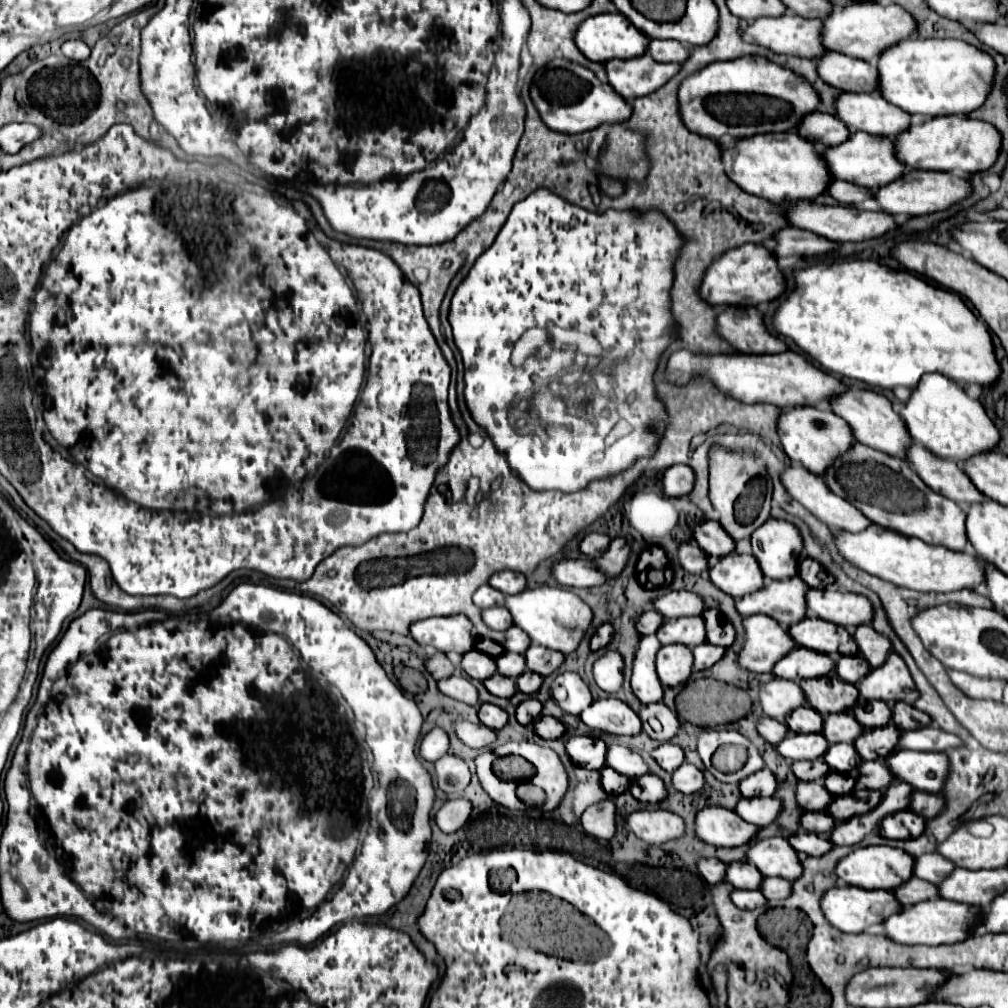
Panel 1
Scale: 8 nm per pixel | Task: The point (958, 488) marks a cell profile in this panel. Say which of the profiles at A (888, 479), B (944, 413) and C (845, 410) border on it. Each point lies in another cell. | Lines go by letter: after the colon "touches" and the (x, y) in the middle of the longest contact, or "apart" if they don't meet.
A: touches (932, 488)
B: touches (937, 454)
C: touches (908, 451)

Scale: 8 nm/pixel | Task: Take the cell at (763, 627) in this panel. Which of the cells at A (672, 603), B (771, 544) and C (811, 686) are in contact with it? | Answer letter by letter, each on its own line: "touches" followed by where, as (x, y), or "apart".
A: apart
B: apart
C: apart

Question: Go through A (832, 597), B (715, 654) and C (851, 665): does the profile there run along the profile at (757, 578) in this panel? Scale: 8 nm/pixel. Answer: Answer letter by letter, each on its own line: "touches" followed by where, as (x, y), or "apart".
A: apart
B: apart
C: apart

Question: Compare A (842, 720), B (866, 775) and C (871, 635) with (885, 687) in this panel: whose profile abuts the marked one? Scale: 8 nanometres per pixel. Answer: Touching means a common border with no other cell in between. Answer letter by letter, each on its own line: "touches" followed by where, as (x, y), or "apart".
A: apart
B: apart
C: touches (884, 661)

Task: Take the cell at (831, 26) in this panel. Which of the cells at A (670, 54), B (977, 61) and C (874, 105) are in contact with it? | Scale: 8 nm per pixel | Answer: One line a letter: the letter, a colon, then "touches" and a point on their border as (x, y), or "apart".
A: apart
B: touches (892, 46)
C: apart

